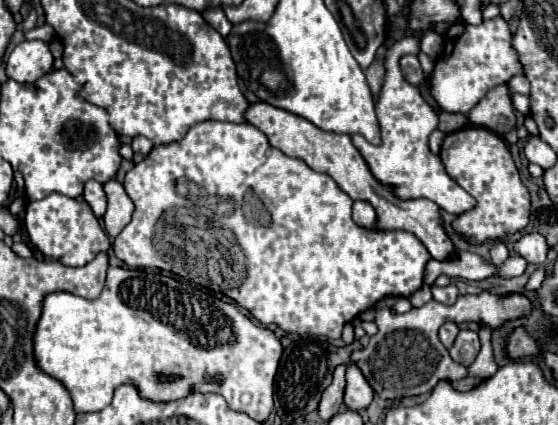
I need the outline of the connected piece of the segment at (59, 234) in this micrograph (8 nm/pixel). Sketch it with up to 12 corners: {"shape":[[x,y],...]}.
{"shape":[[52,193],[26,207],[34,247],[82,267],[110,237],[84,199]]}

